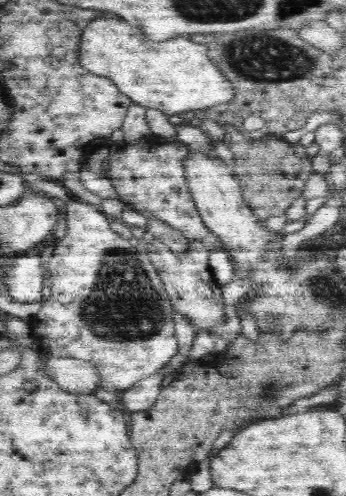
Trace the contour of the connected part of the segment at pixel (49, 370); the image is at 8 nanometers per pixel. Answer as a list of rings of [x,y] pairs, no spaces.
[[[52,354],[52,358],[48,358],[44,366],[46,366],[44,373],[68,392],[94,394],[96,388],[102,386],[96,368],[89,362],[68,358],[67,355]]]

